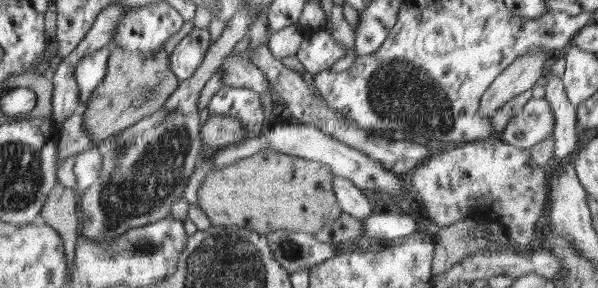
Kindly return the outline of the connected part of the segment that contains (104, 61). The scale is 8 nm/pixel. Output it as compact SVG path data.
M109 47L100 48L81 59L75 67L74 76L79 86L79 102L86 105L91 94L104 83L108 74L108 58L111 55Z

